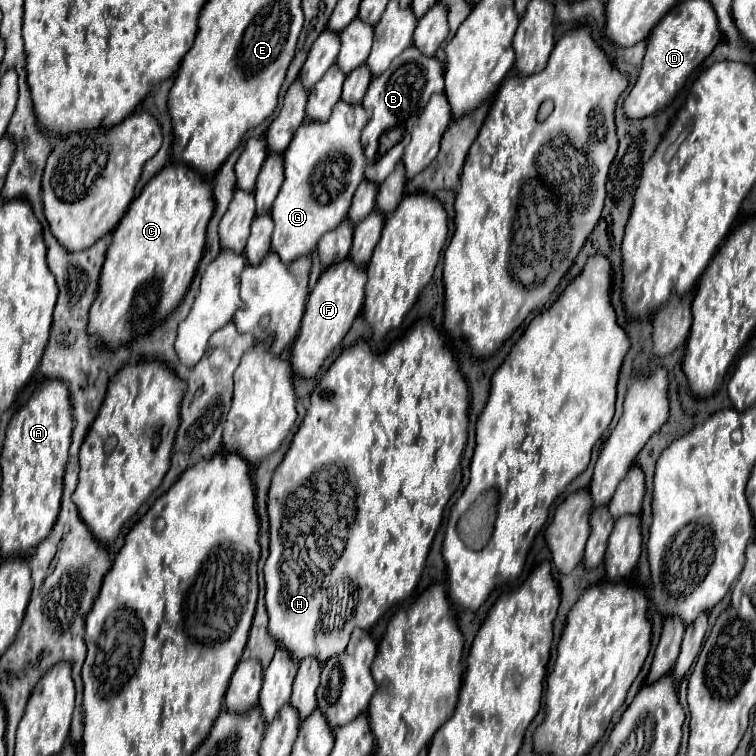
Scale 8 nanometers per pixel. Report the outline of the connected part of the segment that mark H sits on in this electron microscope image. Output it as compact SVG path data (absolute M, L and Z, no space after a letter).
M429 318L416 321L405 334L381 353L373 352L365 340L357 340L351 348L339 354L339 358L319 380L317 388L311 392L307 416L299 426L297 434L293 436L291 448L287 450L283 462L277 466L273 474L267 500L271 552L263 568L267 584L265 606L269 614L271 636L279 644L285 644L287 650L295 654L297 660L315 656L321 664L327 662L327 658L345 650L349 634L355 628L363 630L371 628L395 602L411 596L421 578L421 570L425 566L425 558L435 538L435 532L441 524L443 508L461 482L461 456L467 444L467 424L469 424L469 386L459 370L459 358L455 352L445 348L443 338L439 336Z

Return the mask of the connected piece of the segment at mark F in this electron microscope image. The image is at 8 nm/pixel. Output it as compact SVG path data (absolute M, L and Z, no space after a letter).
M345 258L343 262L329 266L321 274L315 288L309 294L301 330L299 330L299 336L297 336L293 352L291 352L291 366L293 366L295 374L299 374L303 378L315 376L315 372L325 362L325 358L341 344L343 336L347 334L353 320L357 318L357 314L363 308L365 282L367 282L365 268L357 266L351 258Z

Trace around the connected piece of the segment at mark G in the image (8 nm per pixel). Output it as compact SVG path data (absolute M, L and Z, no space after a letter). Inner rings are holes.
M339 100L333 108L333 114L327 122L311 122L305 120L299 130L295 132L291 144L283 152L285 160L285 182L279 190L279 196L275 198L271 208L271 218L275 222L271 238L271 249L279 254L281 262L295 262L295 258L307 256L315 250L319 238L333 230L349 212L353 194L357 186L363 182L363 170L365 170L365 158L363 148L359 144L363 126L367 124L367 110L363 110L361 104L347 104ZM337 154L343 154L349 158L349 174L343 180L343 186L339 192L319 192L315 196L311 186L311 174L315 168L327 158L333 158Z

